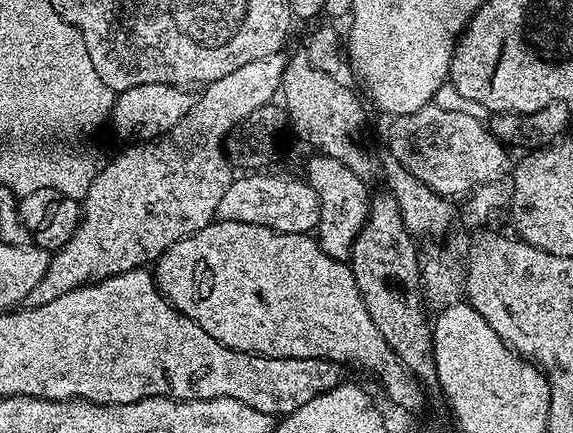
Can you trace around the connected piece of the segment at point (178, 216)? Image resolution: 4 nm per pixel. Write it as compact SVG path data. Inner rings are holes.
M278 51L273 53L273 57L262 59L261 61L249 61L249 65L241 65L241 69L233 69L233 73L225 73L225 77L217 77L217 81L206 84L202 88L203 96L200 94L196 98L193 109L189 109L189 113L185 113L185 117L181 117L181 121L177 121L177 125L173 125L173 129L169 129L169 133L160 135L150 141L132 142L130 145L124 146L127 148L112 163L107 164L106 162L100 168L98 174L95 175L93 185L89 185L86 195L81 200L82 215L76 231L65 241L63 247L52 254L49 261L49 269L45 271L45 277L41 277L41 285L37 285L37 289L33 289L33 293L29 293L26 306L36 307L37 305L45 305L49 301L57 301L57 297L65 297L65 293L69 293L73 289L86 287L92 281L107 279L111 275L120 275L121 273L129 273L130 271L146 268L148 265L154 264L156 259L161 258L177 241L181 241L185 237L189 237L193 233L197 233L211 223L216 222L217 204L221 201L221 196L225 193L225 189L229 189L233 178L233 164L227 158L225 150L227 135L241 121L245 121L245 117L249 117L249 113L253 113L253 109L261 109L261 105L272 102L280 94L286 64L287 55L283 51Z

